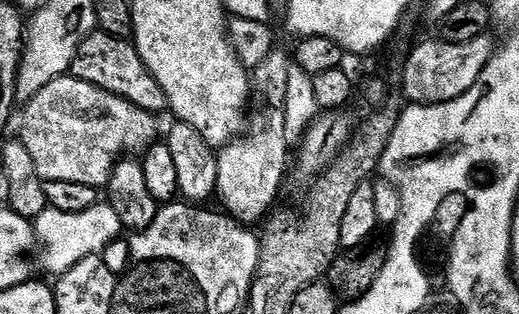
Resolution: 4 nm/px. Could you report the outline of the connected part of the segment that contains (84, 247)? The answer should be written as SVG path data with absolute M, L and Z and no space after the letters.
M99 202L89 209L77 213L64 213L62 210L47 207L41 216L36 217L34 227L39 243L48 251L48 268L55 274L63 274L82 262L87 256L103 253L104 247L122 232L122 212L119 207L111 208Z

